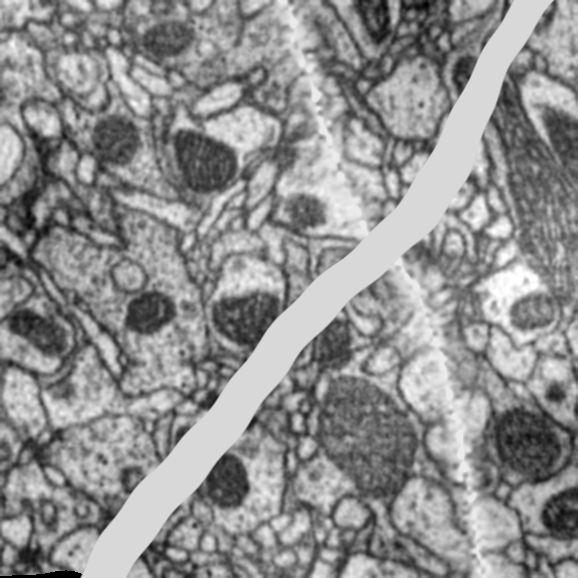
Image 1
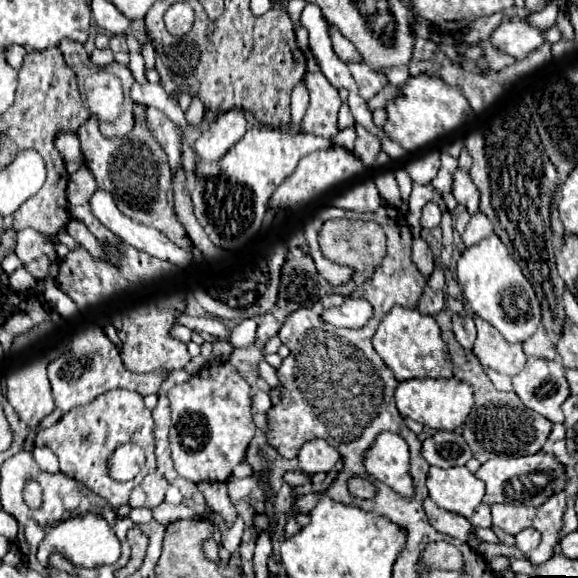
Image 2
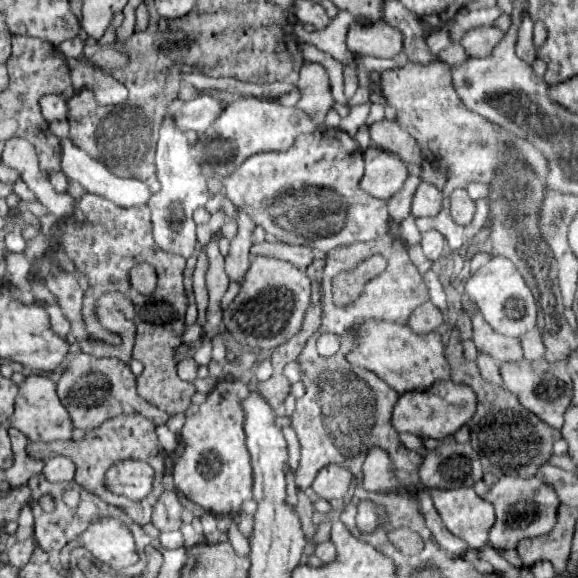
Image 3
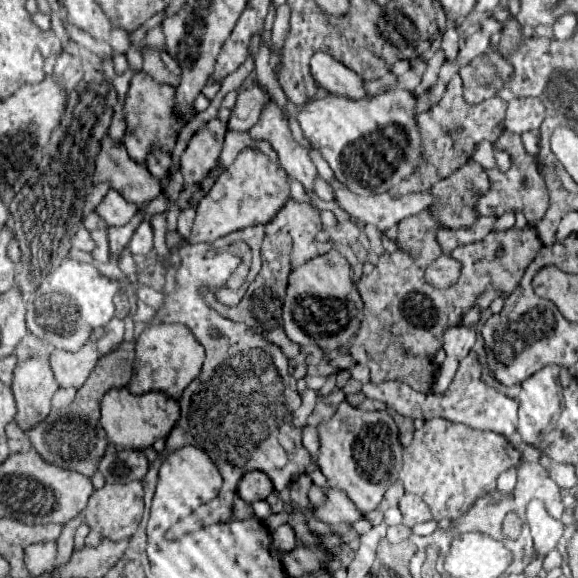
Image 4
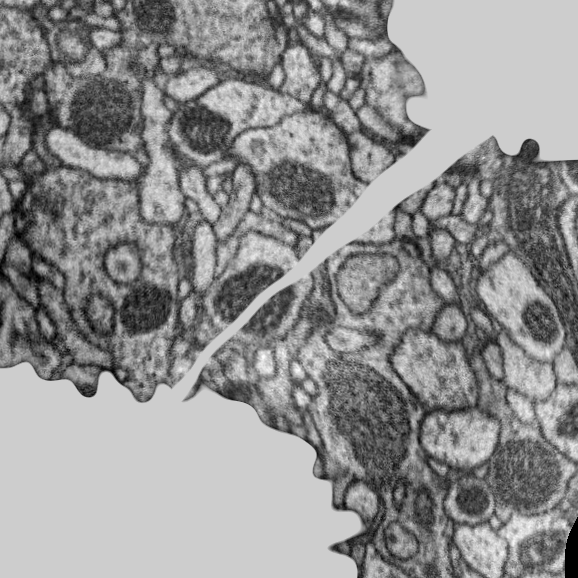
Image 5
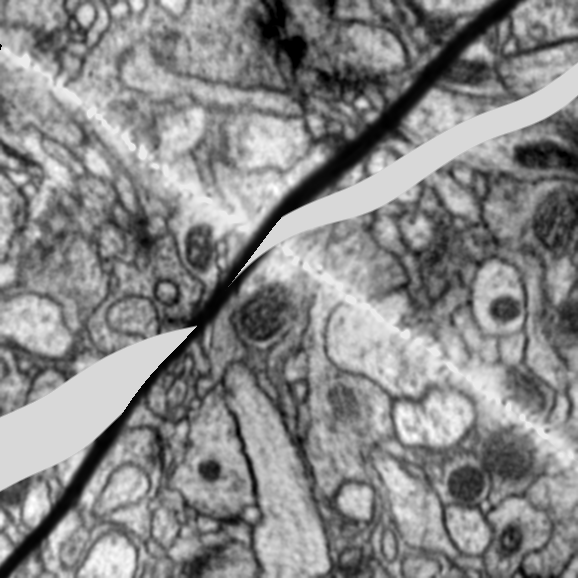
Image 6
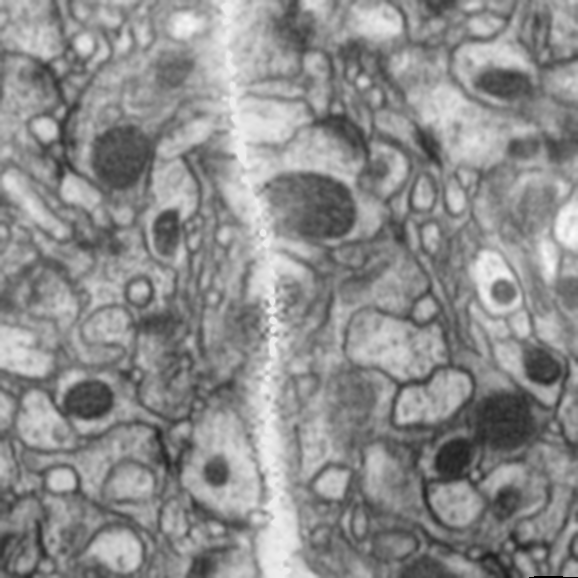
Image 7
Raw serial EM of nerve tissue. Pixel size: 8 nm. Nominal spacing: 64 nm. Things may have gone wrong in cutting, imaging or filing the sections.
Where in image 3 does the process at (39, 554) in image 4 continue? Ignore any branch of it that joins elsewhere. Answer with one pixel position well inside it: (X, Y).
(543, 570)

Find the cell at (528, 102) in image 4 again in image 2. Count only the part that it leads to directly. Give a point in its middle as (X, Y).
(69, 146)

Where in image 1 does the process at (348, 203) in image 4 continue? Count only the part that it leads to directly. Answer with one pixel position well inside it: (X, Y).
(185, 216)

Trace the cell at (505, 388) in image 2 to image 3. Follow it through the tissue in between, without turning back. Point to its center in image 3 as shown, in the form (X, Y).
(490, 371)

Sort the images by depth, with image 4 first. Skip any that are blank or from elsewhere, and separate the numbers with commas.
4, 1, 2, 5, 3, 7, 6

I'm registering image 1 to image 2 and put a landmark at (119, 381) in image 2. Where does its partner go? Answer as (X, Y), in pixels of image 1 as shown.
(116, 405)

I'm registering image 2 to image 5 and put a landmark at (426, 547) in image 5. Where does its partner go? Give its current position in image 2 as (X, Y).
(393, 491)

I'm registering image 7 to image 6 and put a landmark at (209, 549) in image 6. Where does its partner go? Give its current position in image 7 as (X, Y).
(217, 552)

